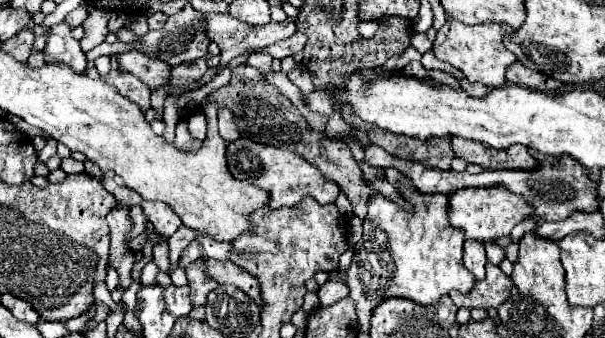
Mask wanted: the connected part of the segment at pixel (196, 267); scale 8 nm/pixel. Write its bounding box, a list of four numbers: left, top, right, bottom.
[187,259,217,305]

